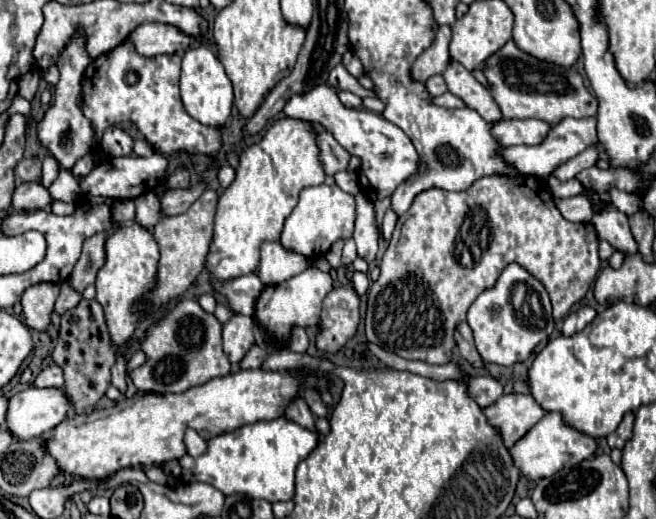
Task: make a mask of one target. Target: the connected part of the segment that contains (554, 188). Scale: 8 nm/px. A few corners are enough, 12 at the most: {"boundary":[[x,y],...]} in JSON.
{"boundary":[[549,177],[553,197],[579,195],[583,185],[577,179],[561,183]]}

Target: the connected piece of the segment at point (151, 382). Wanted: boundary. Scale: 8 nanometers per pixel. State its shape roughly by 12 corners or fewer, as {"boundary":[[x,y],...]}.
{"boundary":[[181,299],[141,339],[145,393],[183,393],[231,363],[221,323]]}

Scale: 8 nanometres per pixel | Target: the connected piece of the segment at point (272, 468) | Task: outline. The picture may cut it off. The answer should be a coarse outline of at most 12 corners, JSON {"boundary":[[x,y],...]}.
{"boundary":[[285,417],[243,425],[185,455],[185,481],[269,503],[321,435]]}

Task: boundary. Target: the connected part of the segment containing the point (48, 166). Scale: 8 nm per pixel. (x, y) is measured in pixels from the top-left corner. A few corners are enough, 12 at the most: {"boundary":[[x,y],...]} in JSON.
{"boundary":[[51,155],[43,159],[41,185],[49,189],[59,175],[59,165]]}

